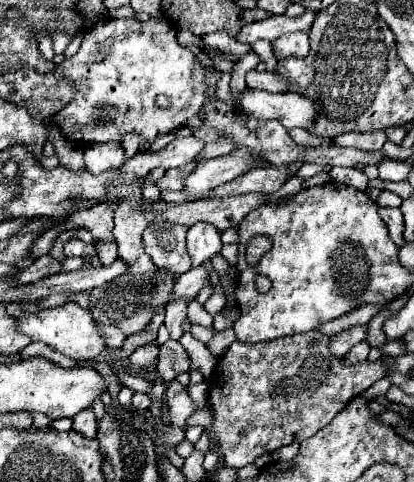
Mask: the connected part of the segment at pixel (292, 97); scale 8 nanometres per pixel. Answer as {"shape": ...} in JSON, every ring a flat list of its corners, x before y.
{"shape":[[243,89,241,91,241,103,239,107,243,109,243,113,255,117,255,119,277,119,283,123,285,129,293,129,293,127,311,127,315,123,315,103,307,101,307,97,297,97,297,93,267,93,267,91,259,91,259,89]]}

